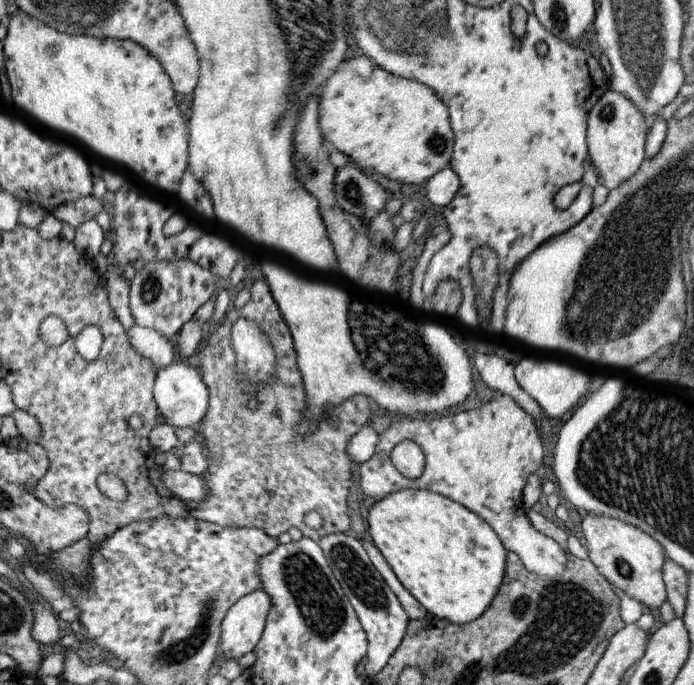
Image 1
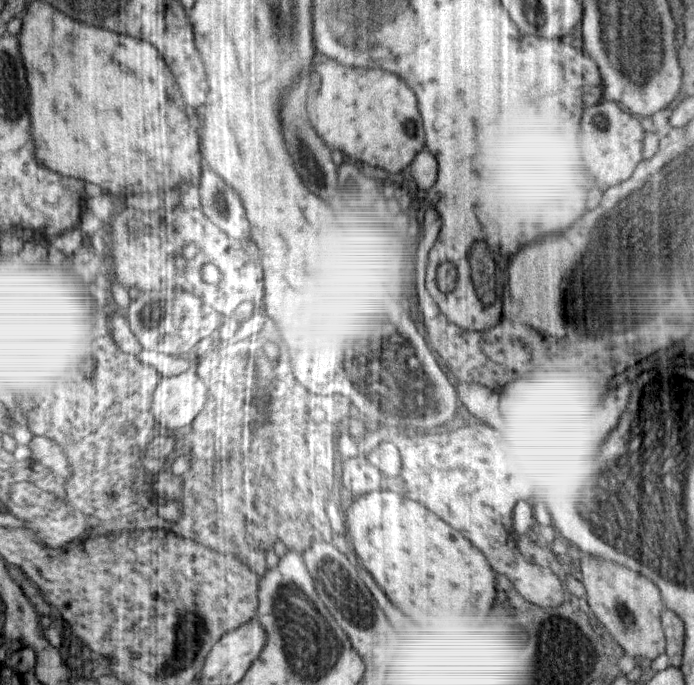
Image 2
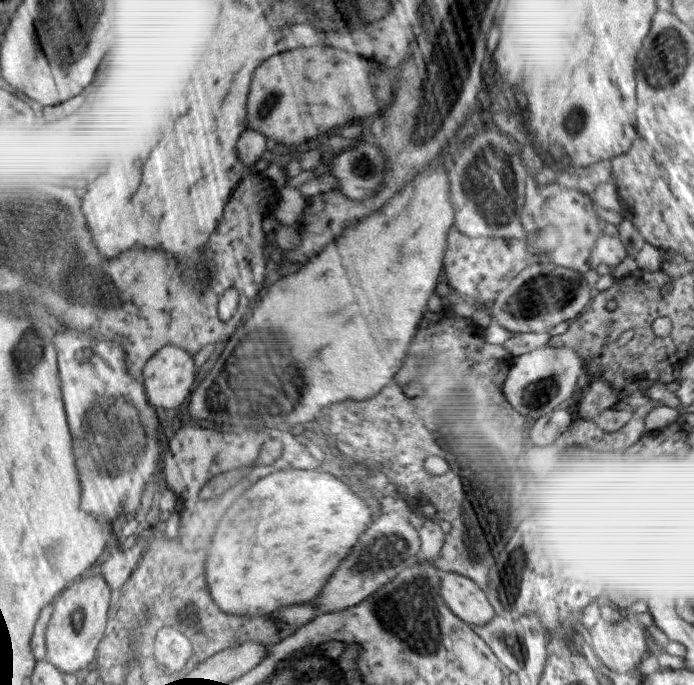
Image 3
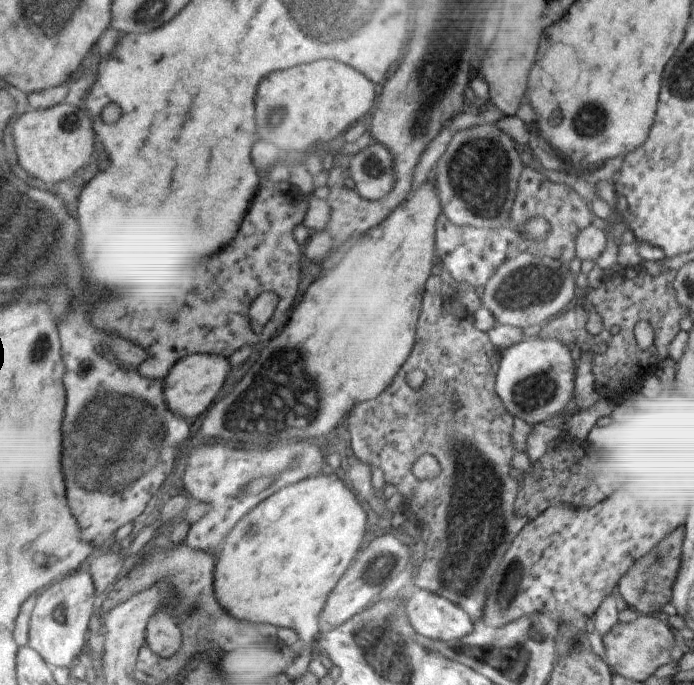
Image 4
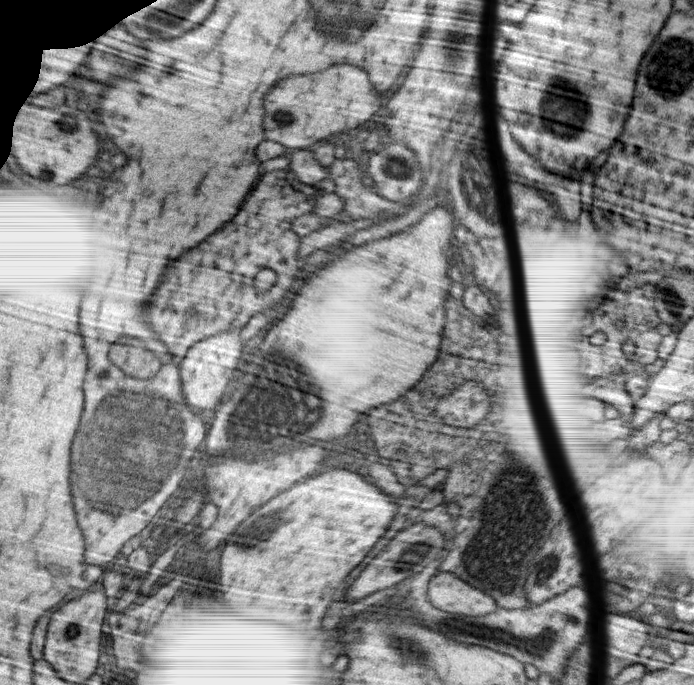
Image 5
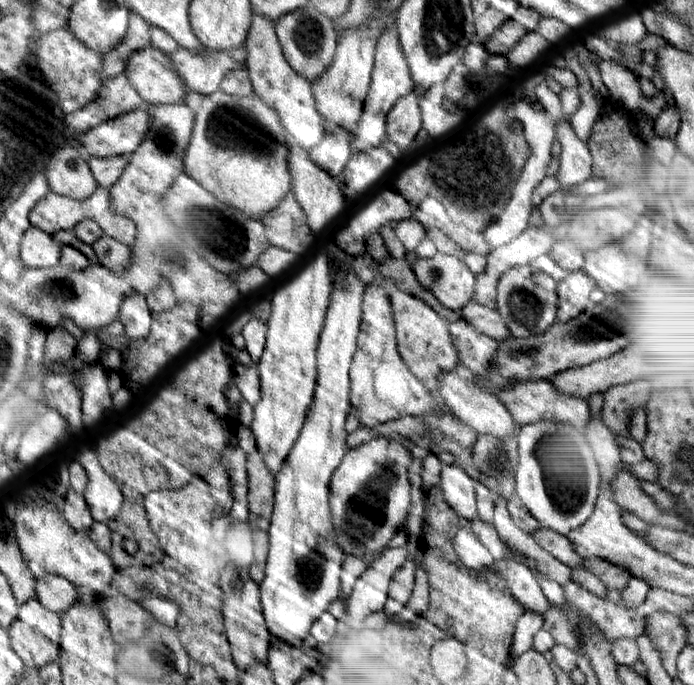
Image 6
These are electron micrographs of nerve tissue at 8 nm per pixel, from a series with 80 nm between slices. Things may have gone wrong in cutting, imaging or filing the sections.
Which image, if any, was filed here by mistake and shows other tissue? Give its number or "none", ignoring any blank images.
6

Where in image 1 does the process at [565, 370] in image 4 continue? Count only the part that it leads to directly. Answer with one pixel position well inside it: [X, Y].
[181, 396]

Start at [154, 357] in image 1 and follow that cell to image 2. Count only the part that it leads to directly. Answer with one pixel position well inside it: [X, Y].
[173, 366]

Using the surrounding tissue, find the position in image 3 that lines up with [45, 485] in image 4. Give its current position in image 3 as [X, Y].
[51, 486]

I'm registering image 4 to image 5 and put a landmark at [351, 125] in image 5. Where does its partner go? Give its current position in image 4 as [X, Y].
[339, 123]

